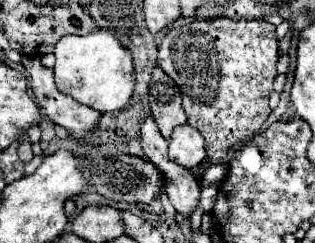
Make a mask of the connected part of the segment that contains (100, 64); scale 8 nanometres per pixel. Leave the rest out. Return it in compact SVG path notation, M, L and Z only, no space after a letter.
M100 29L88 35L62 37L54 47L54 55L58 91L74 97L74 101L88 105L100 113L128 107L136 83L136 75L132 69L132 53L114 35L110 35L110 31Z

